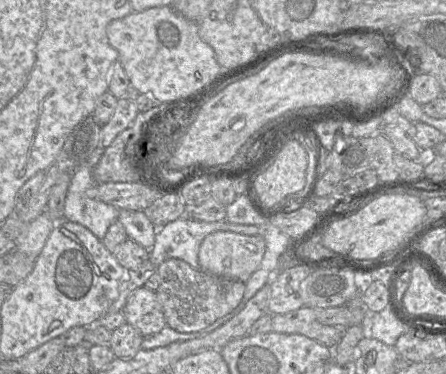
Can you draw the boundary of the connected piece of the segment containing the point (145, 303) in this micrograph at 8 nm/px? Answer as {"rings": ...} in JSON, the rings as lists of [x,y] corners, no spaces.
{"rings":[[[146,286],[136,289],[129,295],[122,312],[125,322],[144,338],[158,333],[167,326],[156,292]]]}

